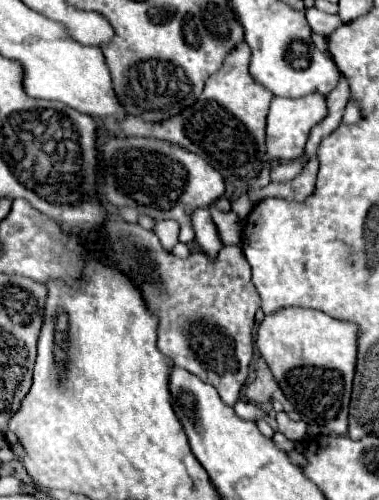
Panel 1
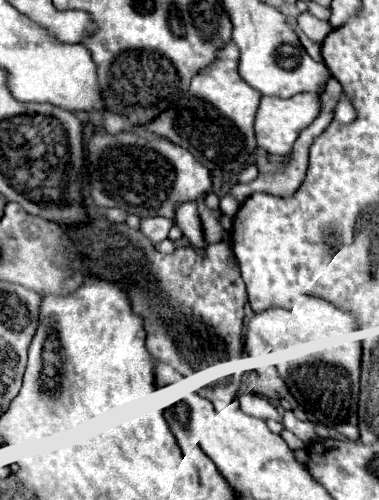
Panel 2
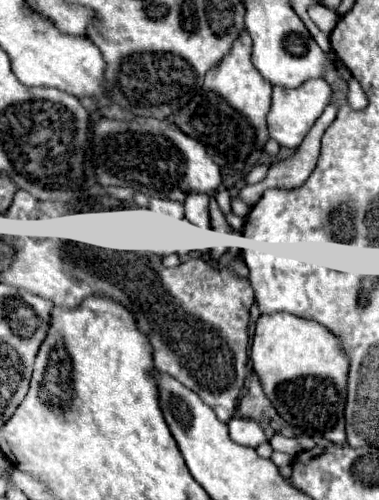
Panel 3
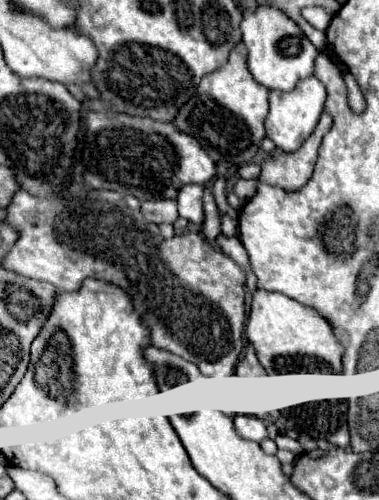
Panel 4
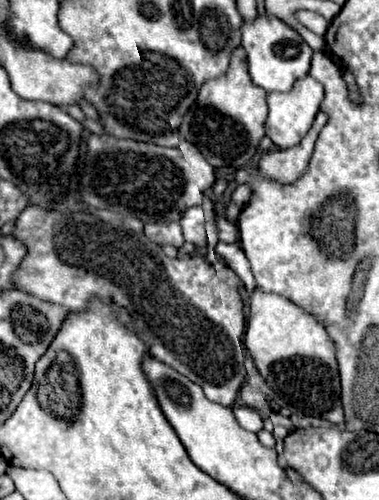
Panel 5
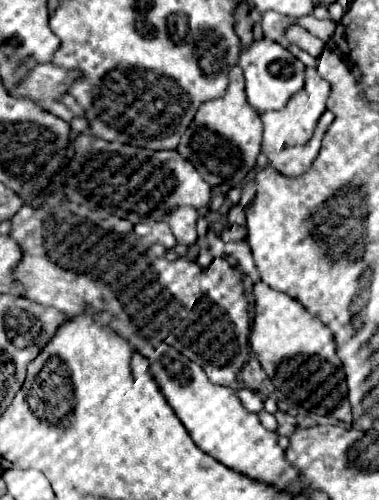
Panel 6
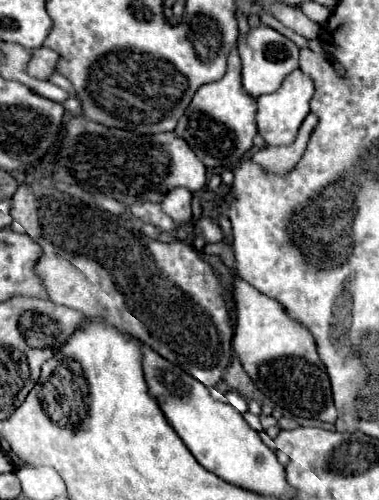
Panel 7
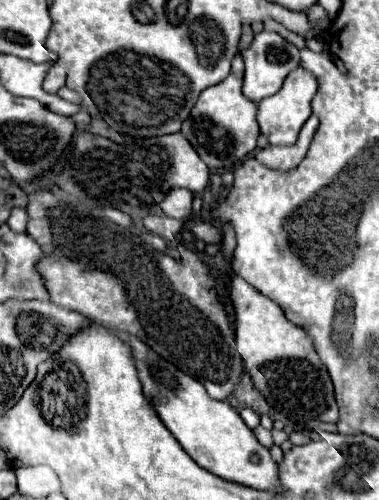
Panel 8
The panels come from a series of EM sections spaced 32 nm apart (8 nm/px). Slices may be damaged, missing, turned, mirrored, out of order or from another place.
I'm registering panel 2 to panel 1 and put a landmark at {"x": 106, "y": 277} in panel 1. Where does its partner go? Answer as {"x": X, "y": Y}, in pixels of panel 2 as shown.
{"x": 97, "y": 278}

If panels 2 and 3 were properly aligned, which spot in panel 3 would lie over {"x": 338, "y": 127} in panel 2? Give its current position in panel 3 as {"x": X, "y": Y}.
{"x": 348, "y": 115}

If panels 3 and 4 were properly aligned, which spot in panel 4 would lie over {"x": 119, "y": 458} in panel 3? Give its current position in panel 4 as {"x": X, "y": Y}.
{"x": 122, "y": 455}

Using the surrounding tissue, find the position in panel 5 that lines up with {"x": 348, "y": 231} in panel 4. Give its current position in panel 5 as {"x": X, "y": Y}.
{"x": 345, "y": 225}

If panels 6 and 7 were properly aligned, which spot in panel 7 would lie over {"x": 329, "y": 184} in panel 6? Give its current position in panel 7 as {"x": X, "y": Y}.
{"x": 314, "y": 186}

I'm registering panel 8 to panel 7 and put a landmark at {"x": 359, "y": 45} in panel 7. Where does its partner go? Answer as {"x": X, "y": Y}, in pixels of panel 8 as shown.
{"x": 363, "y": 46}

